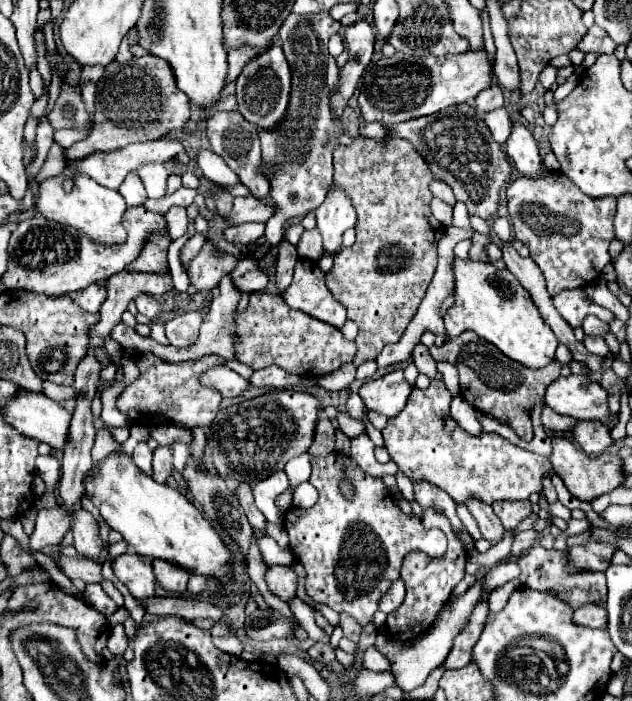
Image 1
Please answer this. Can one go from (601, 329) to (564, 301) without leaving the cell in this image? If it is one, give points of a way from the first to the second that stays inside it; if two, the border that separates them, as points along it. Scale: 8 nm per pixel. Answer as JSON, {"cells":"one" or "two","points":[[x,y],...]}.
{"cells":"two","points":[[581,326],[582,322],[584,321],[584,318],[587,318],[589,315],[597,316],[598,318],[600,318],[601,321],[608,323]]}

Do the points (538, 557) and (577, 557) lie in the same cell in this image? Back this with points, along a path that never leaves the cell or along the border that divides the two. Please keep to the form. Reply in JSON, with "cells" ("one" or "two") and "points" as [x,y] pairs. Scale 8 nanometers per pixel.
{"cells":"two","points":[[563,549],[568,557],[568,563],[566,567],[567,575],[572,575],[578,572],[585,571],[605,572]]}

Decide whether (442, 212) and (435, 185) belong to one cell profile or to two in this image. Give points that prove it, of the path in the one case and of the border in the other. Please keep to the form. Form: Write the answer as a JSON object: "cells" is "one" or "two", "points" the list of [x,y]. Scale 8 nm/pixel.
{"cells":"two","points":[[433,197],[443,200],[446,204],[448,204],[448,206],[451,206],[453,208]]}

